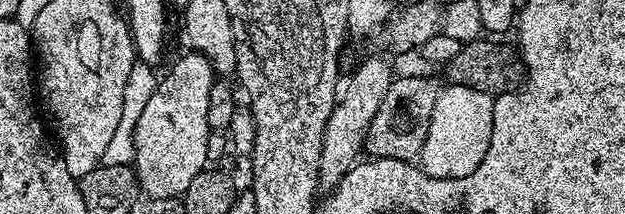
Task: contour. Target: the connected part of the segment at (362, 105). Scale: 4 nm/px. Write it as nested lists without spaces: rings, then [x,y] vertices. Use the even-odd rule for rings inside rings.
[[[369,57],[350,75],[349,82],[346,85],[344,82],[343,92],[338,96],[336,105],[333,106],[331,117],[327,119],[327,127],[323,131],[323,139],[321,140],[317,184],[322,190],[332,191],[343,179],[343,175],[347,175],[347,171],[358,164],[357,151],[359,153],[362,150],[367,127],[371,123],[371,119],[375,119],[375,115],[383,103],[383,95],[387,95],[387,87],[391,87],[394,76],[395,70],[383,58]]]

